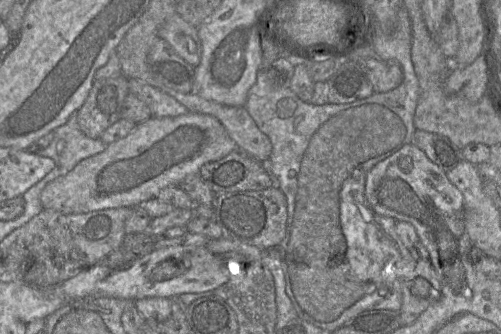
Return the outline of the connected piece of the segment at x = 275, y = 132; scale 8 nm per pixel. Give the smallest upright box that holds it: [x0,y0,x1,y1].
[244,67,355,234]

